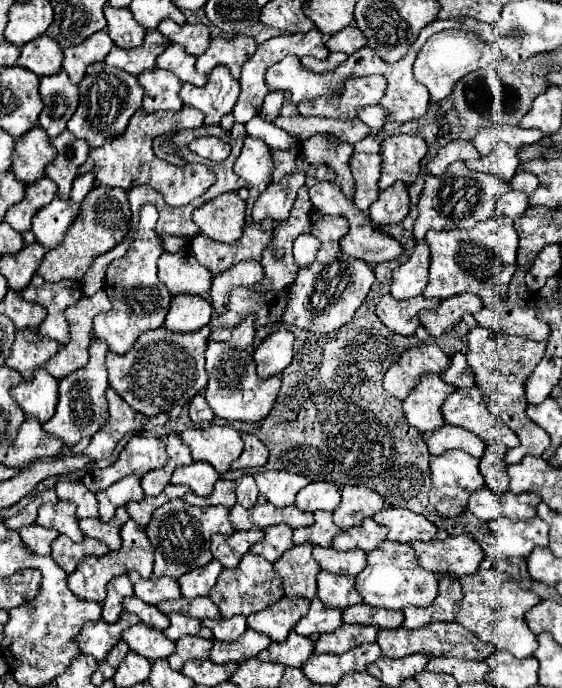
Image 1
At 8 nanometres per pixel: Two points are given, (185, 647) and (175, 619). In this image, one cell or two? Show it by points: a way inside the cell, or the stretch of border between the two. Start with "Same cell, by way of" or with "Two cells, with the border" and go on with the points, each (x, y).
Two cells, with the border (176, 643), (178, 640), (180, 640), (180, 638), (183, 638), (184, 636), (201, 636), (202, 638), (213, 639)

